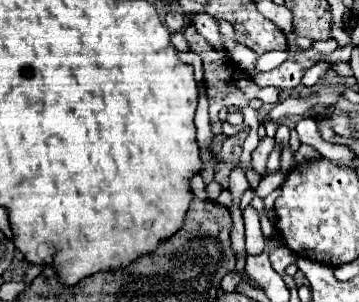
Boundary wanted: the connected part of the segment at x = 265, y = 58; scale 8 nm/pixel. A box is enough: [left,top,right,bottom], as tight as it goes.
[256,49,290,71]

